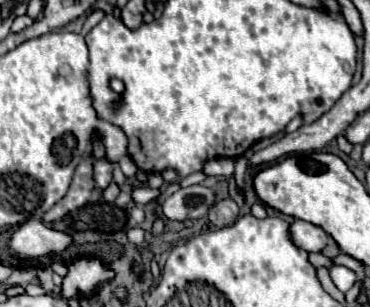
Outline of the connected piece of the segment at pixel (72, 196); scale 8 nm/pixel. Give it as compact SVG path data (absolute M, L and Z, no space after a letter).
M89 155L89 157L85 157L85 159L79 163L79 167L75 169L75 175L73 175L73 183L71 183L67 195L63 197L63 201L55 203L55 205L43 215L43 221L45 221L45 223L59 221L59 219L63 219L67 213L77 211L79 207L95 201L93 161L95 161L95 157Z

